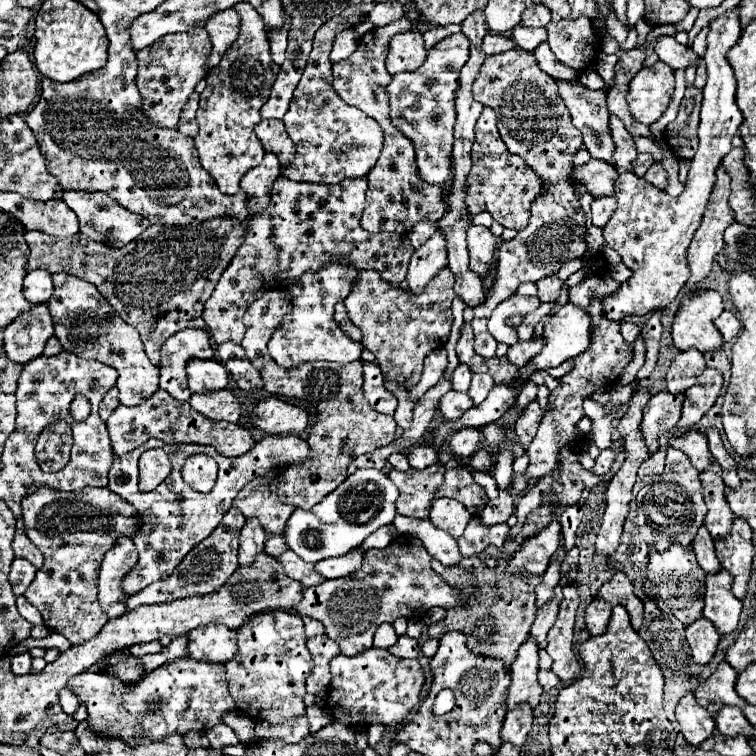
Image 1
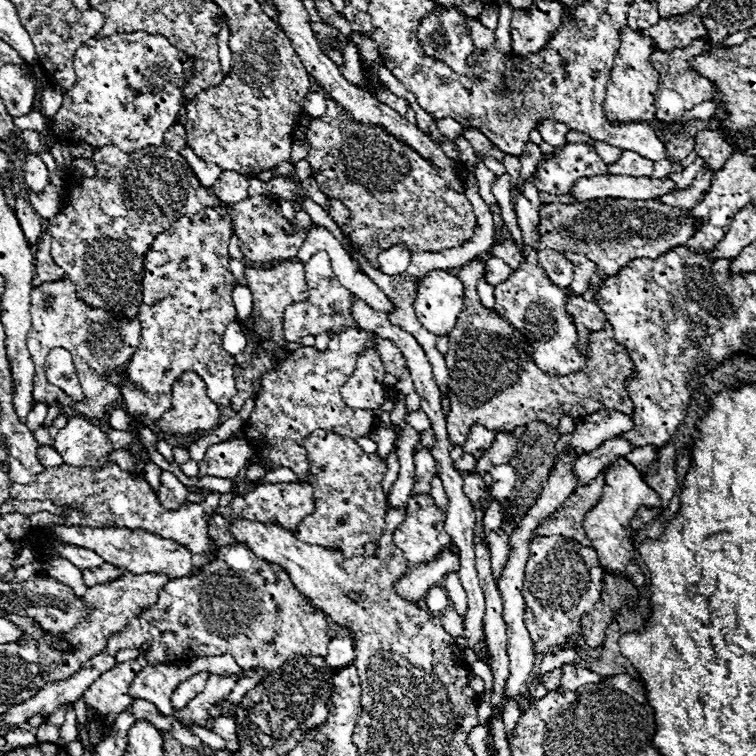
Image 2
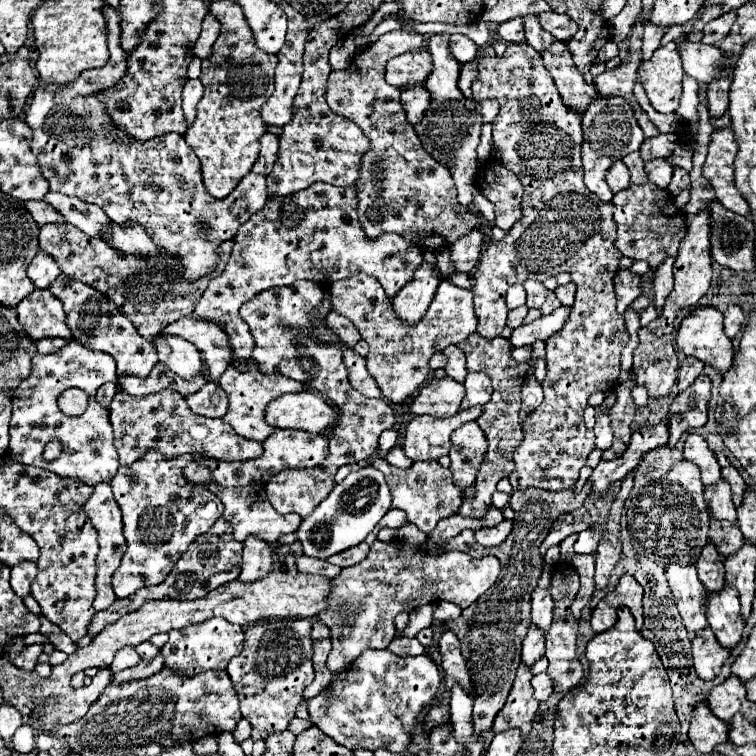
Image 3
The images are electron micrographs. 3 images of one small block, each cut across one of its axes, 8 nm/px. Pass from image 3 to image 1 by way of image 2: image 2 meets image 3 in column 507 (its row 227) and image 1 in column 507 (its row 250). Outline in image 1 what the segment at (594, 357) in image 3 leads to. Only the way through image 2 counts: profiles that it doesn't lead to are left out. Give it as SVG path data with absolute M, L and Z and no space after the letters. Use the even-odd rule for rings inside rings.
M512 48L508 52L486 58L478 78L472 84L472 96L480 104L490 106L496 112L498 130L508 150L522 156L546 184L544 194L532 204L532 218L528 228L518 232L514 240L500 244L492 290L488 292L486 302L474 308L474 350L484 358L492 358L496 352L496 340L490 336L486 324L492 310L500 302L512 296L522 282L536 283L546 276L552 276L562 264L574 258L582 260L584 266L590 268L594 274L600 274L604 272L604 256L600 252L588 252L588 246L584 242L584 210L576 198L574 188L568 182L568 174L574 168L572 158L582 146L582 134L572 126L572 116L560 100L560 94L556 94L554 78L538 68L532 52Z

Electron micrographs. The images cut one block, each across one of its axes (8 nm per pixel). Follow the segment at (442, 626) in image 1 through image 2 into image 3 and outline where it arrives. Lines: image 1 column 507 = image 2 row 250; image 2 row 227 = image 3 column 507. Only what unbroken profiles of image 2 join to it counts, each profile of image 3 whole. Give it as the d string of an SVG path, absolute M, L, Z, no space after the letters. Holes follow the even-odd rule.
M536 488L514 490L510 498L510 508L518 514L518 520L522 520L522 524L528 524L528 522L534 522L534 524L514 526L508 540L502 542L500 546L486 548L482 544L476 544L472 530L460 532L456 538L448 540L448 544L444 546L426 542L428 552L438 552L440 548L444 548L444 550L460 550L470 556L494 554L502 564L500 578L486 592L486 596L480 596L480 600L468 606L458 620L446 622L446 630L450 628L462 644L462 656L466 660L470 680L472 680L474 736L482 736L492 728L494 716L504 708L516 670L520 666L522 640L530 628L530 596L544 570L544 558L540 556L538 548L554 524L554 520L546 520L550 514L550 506L552 506L552 492L548 490L536 490Z

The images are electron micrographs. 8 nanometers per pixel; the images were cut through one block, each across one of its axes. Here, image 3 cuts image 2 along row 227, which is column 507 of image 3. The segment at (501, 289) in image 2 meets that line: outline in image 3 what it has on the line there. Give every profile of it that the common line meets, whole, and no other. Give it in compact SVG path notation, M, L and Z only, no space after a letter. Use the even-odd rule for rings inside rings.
M504 520L498 526L476 530L476 542L482 546L498 546L508 538L510 530L512 530L512 520Z

